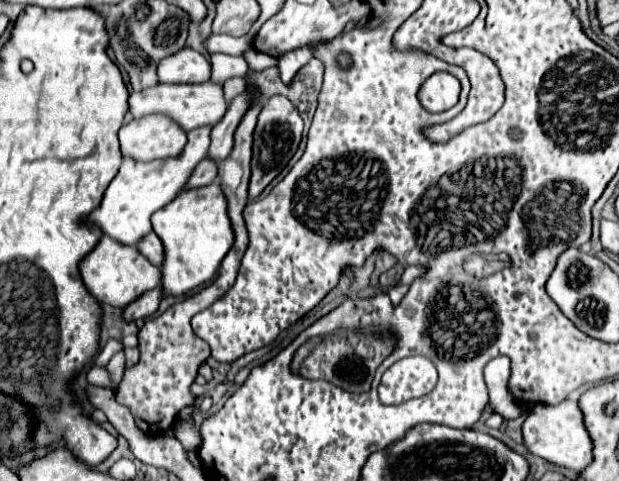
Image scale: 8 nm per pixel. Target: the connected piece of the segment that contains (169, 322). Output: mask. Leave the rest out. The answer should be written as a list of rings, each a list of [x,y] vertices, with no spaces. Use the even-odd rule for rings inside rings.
[[[246,76],[246,88],[250,92],[250,108],[248,112],[244,114],[242,122],[238,124],[236,128],[236,134],[234,134],[234,148],[230,152],[230,156],[226,158],[226,162],[218,164],[220,172],[218,172],[218,182],[222,186],[222,192],[228,200],[228,216],[232,220],[232,228],[234,228],[234,234],[236,234],[236,242],[232,244],[230,252],[224,256],[222,264],[220,264],[220,272],[218,272],[218,278],[208,284],[206,288],[202,288],[198,294],[170,306],[164,314],[160,314],[158,318],[154,320],[146,320],[146,324],[142,326],[142,330],[138,332],[138,350],[140,350],[140,360],[134,368],[126,370],[124,372],[124,378],[118,386],[118,392],[116,392],[116,400],[118,404],[130,408],[138,428],[148,434],[148,436],[164,436],[170,428],[174,428],[176,420],[178,420],[178,412],[192,406],[196,402],[196,394],[192,394],[190,386],[198,374],[198,366],[200,362],[204,362],[208,356],[210,356],[210,348],[208,344],[198,338],[194,332],[192,332],[192,326],[190,326],[190,318],[198,312],[202,312],[204,308],[212,306],[216,302],[216,298],[222,298],[230,286],[234,284],[236,280],[236,274],[238,274],[238,266],[240,266],[240,260],[246,252],[246,246],[248,246],[248,232],[246,232],[246,226],[244,226],[244,220],[242,220],[242,210],[246,206],[246,198],[248,198],[248,180],[250,180],[250,156],[252,156],[252,132],[256,128],[256,120],[258,120],[258,114],[262,110],[262,104],[264,104],[264,98],[262,98],[262,92],[258,86],[250,84],[248,82],[248,76]],[[232,164],[238,166],[242,170],[242,176],[240,176],[240,184],[236,188],[232,186],[226,186],[224,184],[224,166]]]

